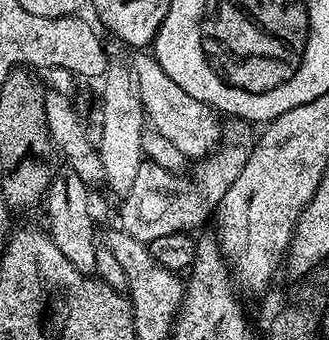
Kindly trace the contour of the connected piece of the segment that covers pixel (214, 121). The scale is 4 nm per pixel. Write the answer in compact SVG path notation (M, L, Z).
M138 53L132 66L132 74L136 80L138 95L142 99L142 110L145 118L179 151L193 161L201 161L219 146L222 131L218 128L219 116L208 105L196 101L196 97L188 97L176 81L160 69L153 54Z

